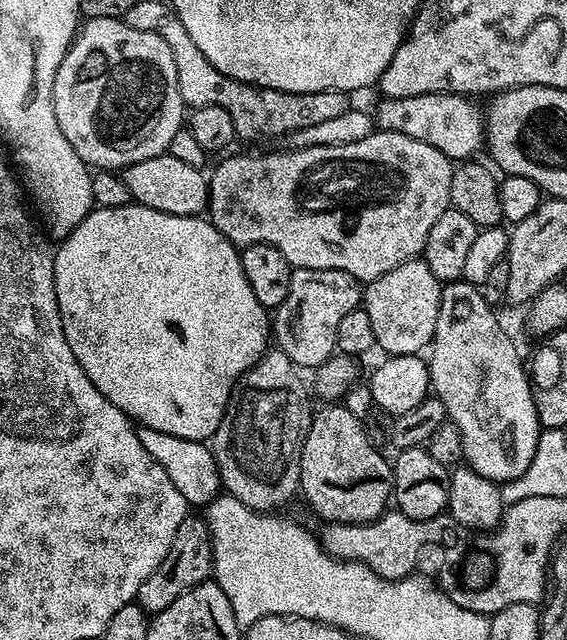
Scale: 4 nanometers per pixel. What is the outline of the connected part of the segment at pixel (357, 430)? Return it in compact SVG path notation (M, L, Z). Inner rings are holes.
M330 402L322 408L313 413L310 417L310 429L308 434L304 438L302 443L302 453L300 454L300 492L306 500L310 503L311 508L320 516L323 516L323 521L326 522L337 522L339 524L369 524L370 521L381 516L383 512L387 511L392 504L392 493L394 490L394 470L389 459L385 460L384 457L378 453L376 445L370 441L370 436L366 433L366 428L361 419L355 414L352 414L351 410L348 410L342 402Z

